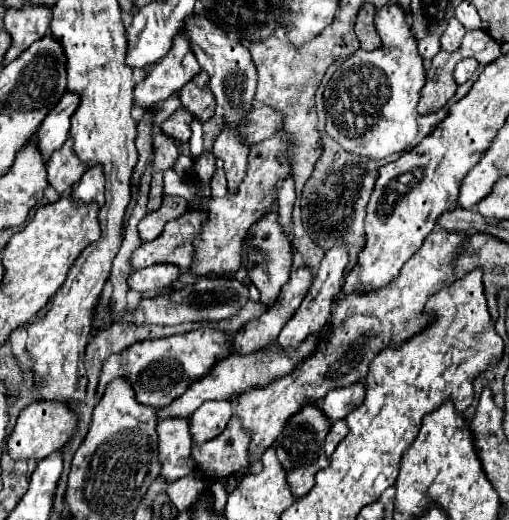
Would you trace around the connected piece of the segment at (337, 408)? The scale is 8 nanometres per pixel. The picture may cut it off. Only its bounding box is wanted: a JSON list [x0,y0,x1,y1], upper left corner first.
[323,381,363,423]

